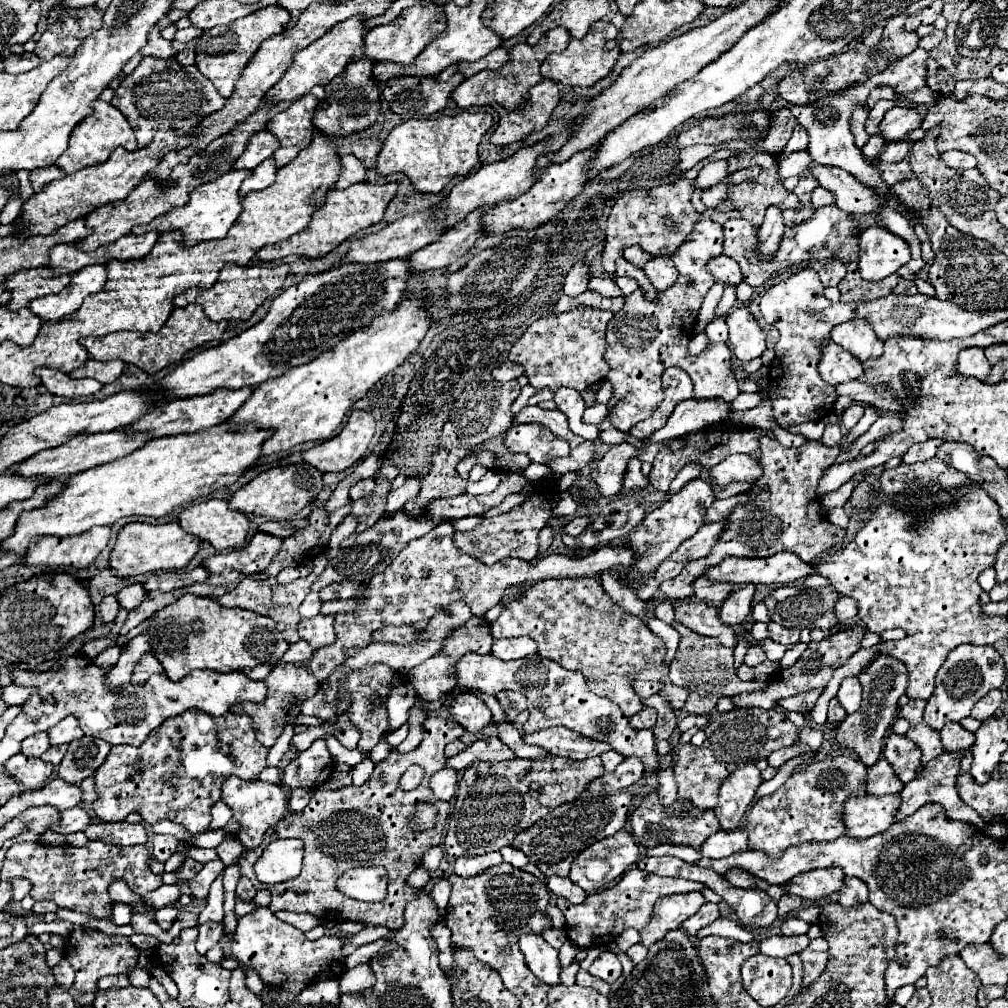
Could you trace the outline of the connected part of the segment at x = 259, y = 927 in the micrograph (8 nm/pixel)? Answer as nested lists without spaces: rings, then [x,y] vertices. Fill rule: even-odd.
[[[258,908],[254,914],[246,914],[246,918],[238,920],[238,928],[232,938],[232,956],[244,966],[258,970],[266,984],[300,994],[306,986],[332,978],[328,972],[336,972],[338,978],[344,974],[342,944],[344,938],[336,936],[322,936],[312,942],[298,928],[278,920],[270,908]]]

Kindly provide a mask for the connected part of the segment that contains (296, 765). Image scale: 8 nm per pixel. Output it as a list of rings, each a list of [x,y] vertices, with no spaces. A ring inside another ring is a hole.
[[[316,740],[308,750],[304,750],[298,758],[294,758],[282,770],[282,786],[298,788],[308,786],[316,788],[324,784],[332,774],[332,754],[324,740]]]

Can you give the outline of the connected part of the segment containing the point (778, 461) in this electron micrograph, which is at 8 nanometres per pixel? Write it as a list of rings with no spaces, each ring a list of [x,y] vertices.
[[[762,438],[762,478],[754,488],[768,488],[770,498],[760,500],[750,496],[750,500],[742,506],[734,506],[730,516],[726,518],[724,530],[710,550],[706,558],[688,562],[686,568],[672,580],[664,580],[660,590],[668,600],[686,600],[694,594],[692,584],[712,566],[718,566],[724,558],[766,558],[774,556],[780,550],[794,552],[804,562],[816,562],[820,554],[828,552],[832,546],[840,544],[844,538],[844,530],[830,524],[826,514],[822,512],[816,486],[822,472],[836,460],[840,448],[828,448],[822,442],[808,442],[802,448],[786,448],[778,440]]]

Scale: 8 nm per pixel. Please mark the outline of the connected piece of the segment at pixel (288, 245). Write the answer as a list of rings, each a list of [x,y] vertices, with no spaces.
[[[360,182],[354,184],[346,190],[330,190],[326,196],[326,204],[314,212],[312,222],[308,224],[306,230],[294,234],[292,238],[288,238],[282,244],[274,244],[274,246],[264,246],[262,250],[258,250],[258,258],[262,262],[272,262],[272,260],[280,260],[284,256],[290,254],[298,254],[298,256],[306,256],[306,258],[322,258],[326,256],[330,250],[334,250],[338,244],[342,244],[348,236],[374,226],[382,220],[384,210],[388,206],[388,202],[394,198],[398,184],[390,182],[390,184],[370,184],[370,182]]]

